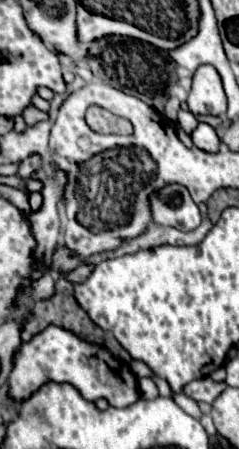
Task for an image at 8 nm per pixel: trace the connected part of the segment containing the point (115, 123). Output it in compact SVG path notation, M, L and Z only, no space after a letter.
M100 106L88 108L86 124L98 134L130 134L130 130L132 130L128 120L124 120L120 116L114 116L112 112L108 112Z

